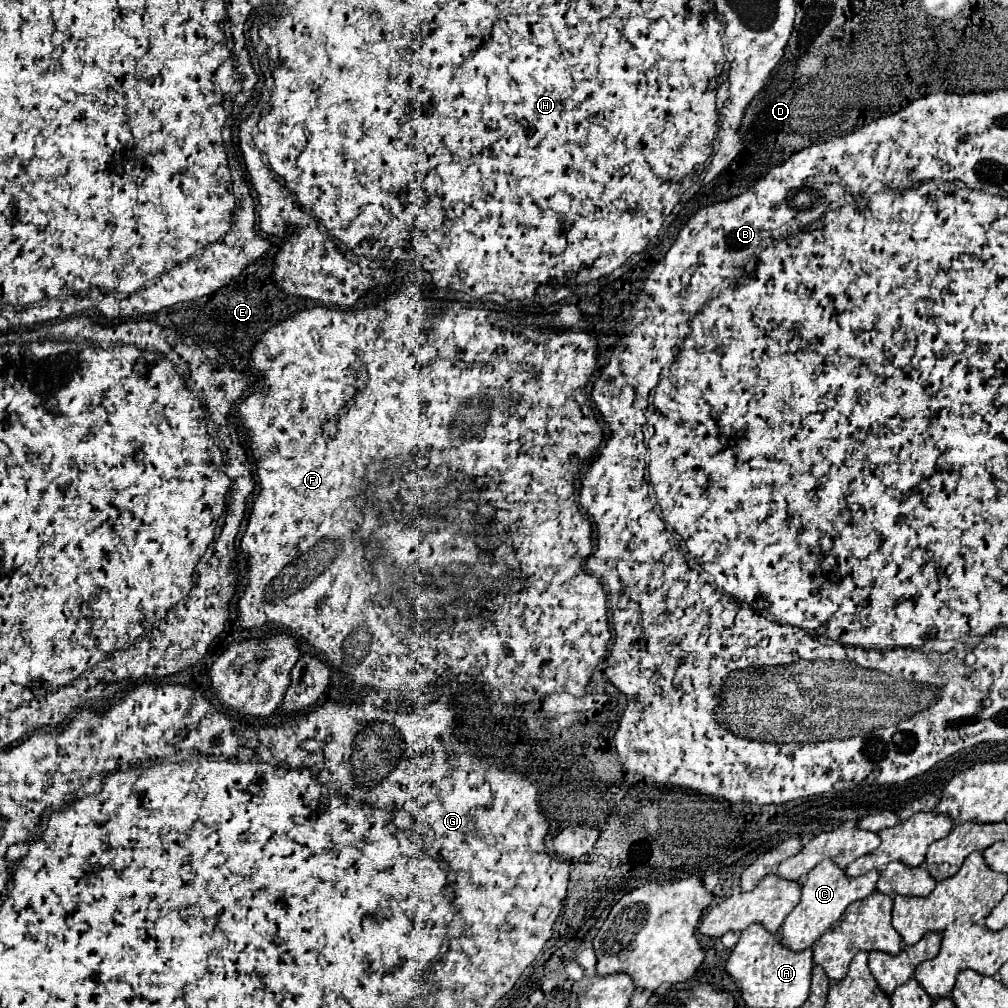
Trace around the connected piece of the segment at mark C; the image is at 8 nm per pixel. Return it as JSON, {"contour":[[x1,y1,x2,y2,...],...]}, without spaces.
{"contour":[[824,860,812,872,808,872,804,884,802,884,802,898,800,904,792,910,790,916,786,916,782,924,782,944,794,950,810,948,846,910,848,904,862,900,876,892,876,882,880,878,880,870,870,870,860,878,848,878,846,870,840,868,834,860]]}

